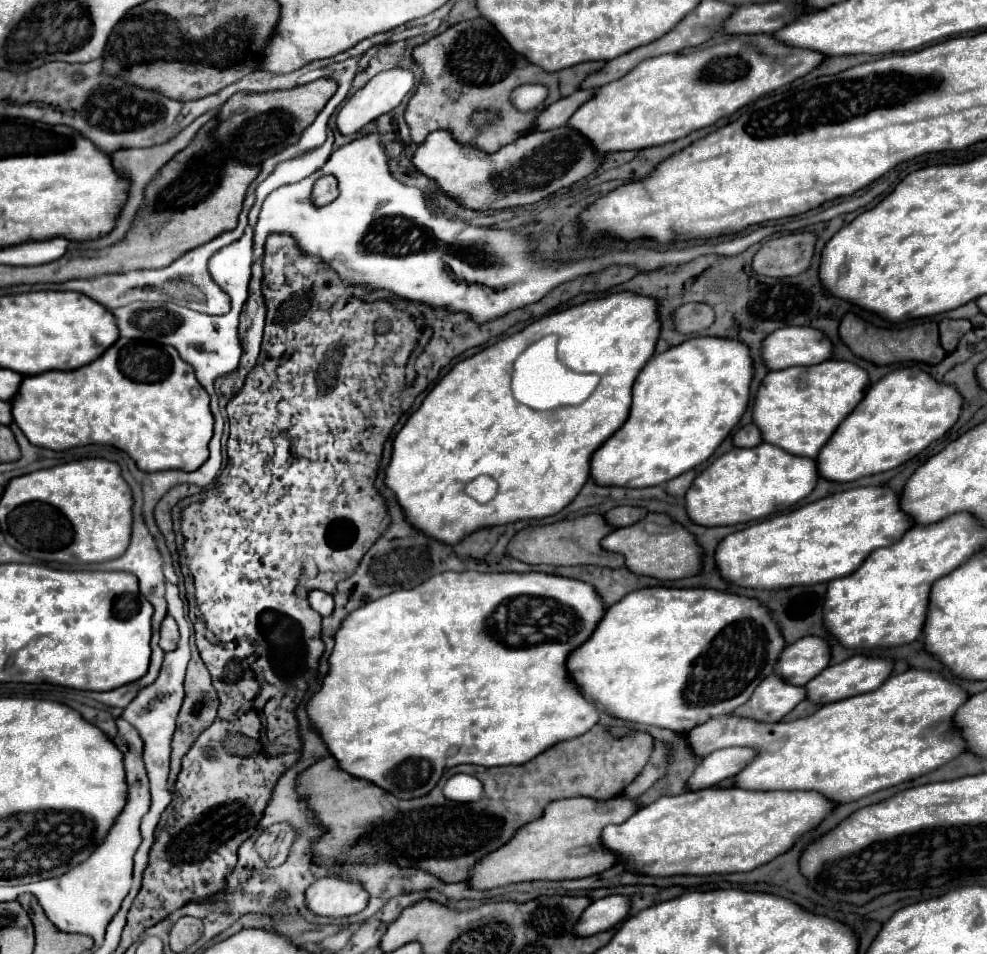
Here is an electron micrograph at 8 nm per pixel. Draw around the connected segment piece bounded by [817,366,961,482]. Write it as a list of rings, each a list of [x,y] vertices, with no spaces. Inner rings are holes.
[[[905,366],[893,370],[891,374],[883,376],[877,384],[869,388],[861,404],[857,404],[857,408],[839,424],[837,432],[827,440],[825,448],[821,448],[817,456],[819,476],[829,482],[855,482],[863,476],[897,468],[899,464],[911,460],[921,450],[925,450],[931,442],[939,440],[957,422],[959,414],[961,414],[961,396],[959,392],[955,392],[953,386],[937,382],[917,366]]]

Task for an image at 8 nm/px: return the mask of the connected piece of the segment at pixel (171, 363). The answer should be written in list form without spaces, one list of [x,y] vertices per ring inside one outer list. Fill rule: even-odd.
[[[119,338],[111,348],[103,352],[103,356],[83,368],[51,370],[37,376],[25,376],[11,404],[13,418],[27,436],[27,440],[41,448],[69,450],[87,444],[107,444],[127,452],[143,472],[191,472],[197,470],[209,456],[207,446],[213,436],[209,394],[197,382],[193,366],[181,360],[173,346],[151,344],[149,348],[141,340]]]

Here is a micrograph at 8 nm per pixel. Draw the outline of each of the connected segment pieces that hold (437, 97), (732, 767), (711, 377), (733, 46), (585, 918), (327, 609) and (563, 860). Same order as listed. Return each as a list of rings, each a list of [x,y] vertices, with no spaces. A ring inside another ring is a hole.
[[[483,18],[463,20],[447,28],[443,34],[433,36],[425,44],[415,46],[413,60],[423,68],[423,76],[405,110],[405,122],[411,130],[411,140],[415,144],[421,144],[427,134],[435,130],[447,130],[459,144],[471,144],[483,152],[497,152],[505,144],[533,130],[537,110],[523,114],[517,112],[511,104],[511,92],[521,86],[521,82],[543,84],[549,90],[549,96],[541,106],[549,106],[563,96],[573,94],[587,74],[603,68],[605,64],[583,62],[549,74],[543,68],[529,64],[523,56],[515,54],[509,44],[505,44],[505,40],[499,36],[499,32]],[[481,110],[491,110],[499,114],[499,122],[477,130],[473,126],[473,114]]]
[[[723,748],[705,756],[695,772],[687,780],[687,790],[697,792],[703,788],[713,788],[717,782],[735,776],[753,760],[751,748]]]
[[[691,338],[653,356],[635,380],[629,418],[593,452],[591,478],[599,486],[647,488],[703,464],[741,420],[751,378],[749,348],[737,340]]]
[[[767,34],[725,36],[703,50],[695,52],[683,50],[677,54],[663,54],[641,62],[637,68],[633,68],[633,72],[625,74],[623,78],[597,88],[595,94],[569,118],[567,124],[569,128],[581,132],[593,144],[593,148],[597,148],[599,156],[621,150],[641,150],[641,148],[661,146],[685,138],[693,130],[707,128],[723,116],[731,116],[741,106],[747,106],[749,102],[755,102],[767,92],[773,92],[805,76],[823,60],[825,58],[819,52],[787,48],[783,44],[777,44],[777,40],[773,40]]]
[[[607,896],[589,904],[581,914],[581,920],[573,926],[575,936],[593,936],[613,928],[629,912],[629,898],[625,896]]]
[[[311,590],[309,602],[313,602],[313,610],[317,610],[321,616],[329,616],[333,612],[333,596],[323,590]]]
[[[619,796],[603,802],[593,798],[555,800],[545,808],[539,820],[523,824],[509,844],[503,844],[497,852],[489,852],[485,860],[477,860],[467,886],[475,890],[491,890],[517,882],[575,880],[601,874],[617,862],[617,856],[601,846],[601,830],[607,824],[625,822],[635,810],[635,800]]]

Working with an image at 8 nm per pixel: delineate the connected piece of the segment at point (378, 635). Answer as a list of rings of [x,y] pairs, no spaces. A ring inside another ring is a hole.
[[[443,572],[437,574],[423,584],[411,588],[411,590],[397,590],[389,596],[383,596],[375,600],[373,604],[367,604],[365,608],[359,608],[357,612],[351,612],[345,618],[345,624],[341,624],[333,646],[333,652],[329,656],[329,672],[323,678],[321,688],[311,696],[307,702],[307,718],[311,722],[311,728],[321,736],[323,744],[329,748],[333,758],[337,760],[337,766],[361,780],[369,780],[371,784],[379,784],[385,792],[391,792],[393,796],[407,800],[429,794],[439,778],[443,776],[445,768],[453,768],[459,764],[479,764],[479,766],[509,766],[509,764],[525,764],[533,756],[541,754],[549,746],[581,736],[587,730],[591,730],[597,724],[597,708],[587,702],[581,694],[575,692],[575,686],[567,680],[567,656],[571,650],[575,650],[579,644],[583,644],[591,632],[595,630],[597,622],[605,614],[603,602],[599,594],[593,590],[593,586],[543,574],[543,572],[529,572],[529,574],[479,574],[479,572]]]

